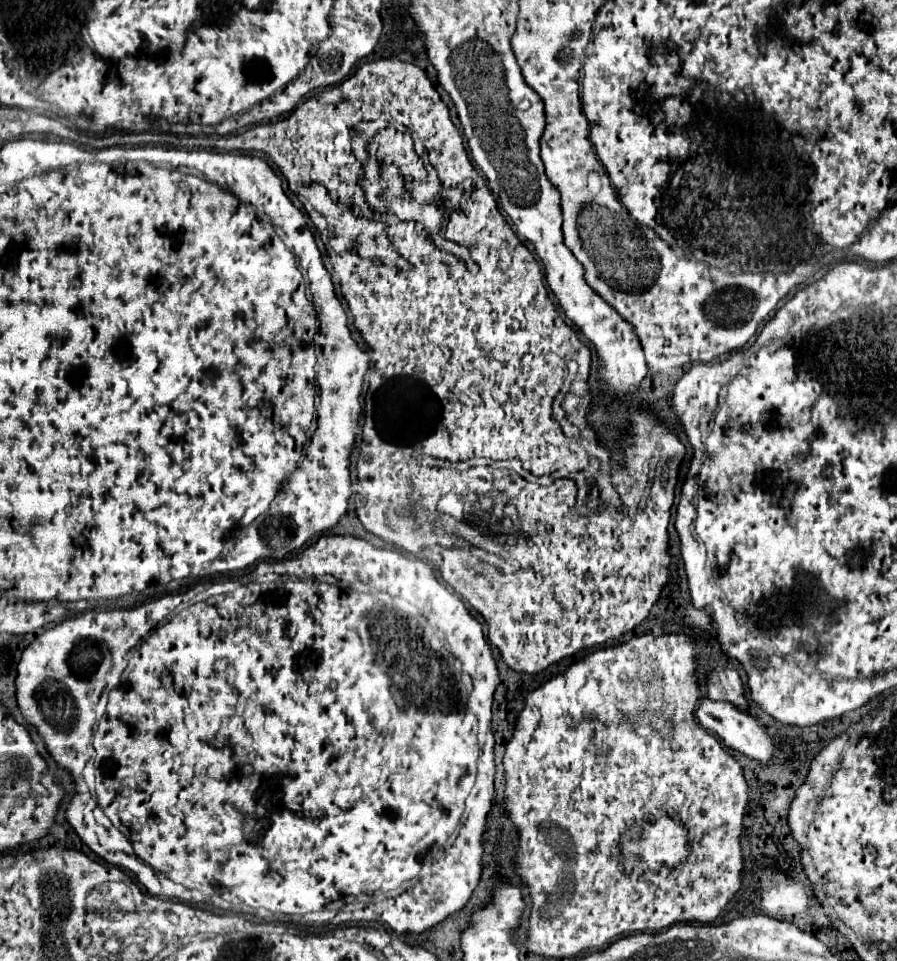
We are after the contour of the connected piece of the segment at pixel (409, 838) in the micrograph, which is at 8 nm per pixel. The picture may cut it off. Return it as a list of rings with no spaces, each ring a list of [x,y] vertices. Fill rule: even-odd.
[[[331,528],[331,529],[330,529],[330,530],[328,530],[328,532],[324,532],[324,533],[322,533],[322,534],[321,534],[321,535],[320,535],[320,536],[319,536],[319,538],[318,538],[318,540],[317,540],[317,541],[316,541],[316,542],[315,542],[315,543],[313,543],[313,544],[312,544],[312,545],[310,545],[310,546],[309,546],[309,547],[308,547],[308,548],[307,548],[307,549],[306,549],[306,550],[303,550],[303,551],[302,551],[302,553],[301,553],[301,552],[300,552],[300,553],[299,553],[299,554],[297,554],[297,555],[296,555],[296,556],[294,556],[294,557],[293,557],[293,558],[291,558],[291,559],[289,559],[289,560],[283,560],[283,561],[274,561],[274,562],[272,562],[272,563],[270,563],[270,564],[262,564],[262,566],[258,566],[258,568],[256,568],[256,570],[254,570],[254,572],[250,572],[250,574],[246,574],[246,576],[240,576],[240,578],[236,578],[236,580],[224,580],[224,584],[222,584],[222,582],[220,582],[220,580],[210,580],[210,582],[204,582],[204,584],[198,584],[198,586],[194,586],[194,588],[192,588],[192,590],[190,590],[190,592],[186,592],[186,594],[184,594],[184,596],[183,596],[183,594],[180,594],[180,593],[173,593],[173,594],[166,594],[166,595],[165,595],[165,596],[164,596],[164,597],[162,597],[162,598],[159,598],[159,599],[156,599],[156,602],[152,602],[152,604],[157,604],[157,606],[158,606],[158,609],[159,609],[159,610],[158,610],[158,612],[156,612],[156,608],[154,608],[154,606],[152,606],[152,604],[146,604],[146,606],[140,606],[140,608],[132,608],[132,610],[104,610],[104,612],[96,612],[96,610],[90,610],[90,612],[84,612],[84,614],[78,614],[78,616],[74,616],[74,618],[68,618],[68,620],[64,620],[64,622],[60,622],[60,624],[58,624],[58,626],[54,626],[54,628],[50,628],[50,630],[46,630],[46,632],[44,632],[44,634],[40,634],[40,636],[38,636],[38,638],[36,638],[36,640],[34,640],[34,642],[32,642],[32,644],[30,644],[30,646],[28,646],[28,648],[26,648],[26,650],[24,650],[24,652],[22,652],[22,660],[20,660],[20,664],[18,664],[18,678],[16,678],[16,698],[18,698],[18,706],[20,706],[20,710],[22,710],[22,714],[24,714],[24,718],[26,718],[26,720],[28,720],[28,722],[30,722],[30,724],[32,724],[32,726],[36,726],[36,730],[38,730],[38,734],[40,734],[40,736],[42,736],[42,740],[44,740],[44,744],[46,744],[46,748],[48,748],[48,752],[50,752],[50,756],[52,756],[52,758],[54,758],[54,760],[56,760],[56,762],[58,762],[58,764],[60,764],[60,766],[62,766],[62,768],[66,768],[66,770],[70,770],[70,772],[72,772],[72,776],[74,776],[74,782],[76,782],[76,786],[78,786],[78,794],[76,794],[76,796],[74,796],[74,798],[72,798],[72,800],[70,800],[70,804],[68,804],[68,810],[66,810],[66,820],[68,820],[68,822],[70,822],[70,826],[72,826],[72,828],[74,828],[74,832],[76,832],[76,834],[78,834],[78,836],[80,836],[80,838],[82,838],[82,842],[84,842],[84,844],[88,844],[88,846],[90,846],[90,848],[92,848],[92,852],[96,852],[96,854],[98,854],[98,856],[102,856],[102,858],[104,858],[104,860],[106,860],[106,862],[108,862],[108,864],[114,864],[114,866],[118,866],[118,868],[122,868],[122,870],[130,870],[130,872],[132,872],[132,874],[134,874],[134,876],[136,876],[136,880],[138,880],[138,882],[140,882],[140,884],[142,884],[142,886],[144,886],[144,888],[146,888],[146,890],[148,890],[148,892],[150,892],[150,894],[152,894],[152,896],[159,896],[159,897],[165,897],[165,898],[178,898],[178,900],[182,900],[182,902],[204,902],[204,896],[220,896],[220,898],[222,898],[222,900],[226,900],[226,902],[230,902],[230,904],[234,904],[234,906],[238,906],[238,904],[240,904],[240,906],[248,906],[248,904],[252,904],[252,908],[266,908],[266,910],[272,910],[272,912],[284,912],[284,914],[306,914],[306,912],[318,912],[318,910],[324,910],[324,908],[334,908],[334,910],[338,910],[338,908],[342,908],[342,910],[346,910],[346,912],[350,912],[350,914],[352,914],[352,916],[350,916],[350,920],[354,920],[354,922],[358,922],[358,920],[366,920],[366,922],[382,922],[382,924],[388,924],[388,926],[390,926],[390,928],[392,928],[392,930],[396,930],[396,932],[424,932],[424,930],[428,930],[428,928],[432,928],[432,926],[436,926],[436,924],[438,924],[438,922],[442,922],[442,920],[444,920],[444,918],[446,918],[446,916],[448,916],[448,914],[452,914],[452,912],[456,912],[456,910],[460,910],[460,908],[464,908],[464,906],[466,906],[466,902],[468,902],[468,898],[470,898],[470,896],[472,896],[472,892],[474,892],[474,888],[476,888],[476,884],[478,884],[478,880],[480,880],[480,868],[482,868],[482,866],[480,866],[480,858],[482,858],[482,832],[484,832],[484,822],[486,822],[486,814],[488,814],[488,812],[490,812],[490,806],[492,806],[492,794],[494,794],[494,745],[495,745],[495,738],[494,738],[494,735],[493,735],[493,732],[492,732],[492,730],[491,730],[491,728],[492,728],[492,726],[491,726],[491,725],[490,725],[490,724],[491,724],[491,721],[492,721],[492,702],[493,702],[493,700],[494,700],[494,693],[495,693],[495,690],[496,690],[496,686],[498,686],[498,672],[496,672],[496,665],[497,665],[497,666],[498,666],[498,658],[500,658],[500,659],[501,659],[501,660],[502,660],[502,658],[501,658],[501,656],[500,656],[500,657],[497,657],[497,656],[496,656],[496,657],[495,657],[495,656],[494,656],[494,658],[492,658],[492,654],[493,654],[493,646],[492,646],[492,645],[491,645],[491,644],[490,644],[490,646],[488,646],[488,644],[486,644],[486,640],[484,640],[484,636],[485,636],[485,638],[486,638],[486,639],[487,639],[487,641],[488,641],[488,630],[490,630],[490,628],[488,628],[488,624],[487,624],[487,632],[483,632],[483,634],[482,634],[482,631],[483,631],[483,624],[484,624],[484,623],[485,623],[485,622],[486,622],[486,620],[484,620],[484,616],[482,616],[482,614],[480,614],[480,612],[478,612],[478,610],[474,610],[474,608],[472,608],[472,606],[470,606],[470,604],[468,604],[468,602],[466,602],[466,600],[464,600],[464,599],[463,599],[463,598],[462,598],[462,596],[460,596],[460,595],[459,595],[459,594],[458,594],[458,593],[457,593],[457,592],[456,592],[456,591],[455,591],[455,590],[454,590],[454,589],[453,589],[453,588],[452,588],[452,587],[451,587],[451,586],[450,586],[450,585],[448,585],[448,584],[446,584],[446,582],[444,582],[444,581],[443,581],[443,580],[442,580],[442,577],[441,577],[441,576],[440,576],[440,572],[438,572],[438,570],[434,570],[434,569],[433,569],[433,568],[432,568],[432,566],[433,566],[433,564],[428,564],[428,562],[426,562],[426,560],[420,560],[420,558],[418,558],[418,556],[414,556],[414,554],[408,554],[408,553],[407,553],[407,552],[404,552],[404,550],[402,550],[402,548],[396,548],[396,546],[392,546],[392,544],[388,544],[388,543],[387,543],[387,542],[384,542],[384,544],[386,544],[386,548],[378,548],[378,546],[374,546],[374,544],[372,544],[372,542],[364,542],[364,540],[360,540],[360,538],[354,538],[354,536],[350,536],[350,534],[332,534],[332,528]],[[214,588],[238,588],[238,590],[230,590],[230,592],[218,592],[218,594],[214,594],[214,592],[212,592],[212,590],[214,590]],[[160,610],[162,610],[162,611],[166,611],[166,612],[167,612],[167,611],[168,611],[168,614],[170,614],[170,613],[171,613],[171,612],[172,612],[172,614],[170,614],[170,618],[168,618],[168,620],[158,620],[158,614],[160,614],[160,618],[162,618],[162,612],[160,612]],[[138,644],[140,644],[140,648],[138,648],[138,650],[136,650],[136,652],[134,652],[134,654],[132,654],[132,658],[130,658],[130,662],[128,662],[128,652],[130,652],[130,650],[132,650],[132,648],[136,648],[136,646],[138,646]],[[459,668],[460,668],[460,669],[462,669],[462,676],[468,676],[468,677],[465,677],[465,678],[463,678],[463,679],[464,679],[464,681],[465,681],[465,683],[466,683],[466,684],[467,684],[467,685],[466,685],[466,684],[465,684],[465,686],[470,686],[470,687],[471,687],[471,688],[470,688],[470,690],[468,690],[468,691],[467,691],[467,693],[466,693],[466,688],[464,688],[464,686],[462,686],[462,680],[460,680],[460,670],[458,670],[458,669],[459,669]],[[106,688],[114,688],[114,690],[112,690],[112,692],[110,692],[110,694],[108,694],[108,706],[106,706],[106,712],[104,712],[104,716],[102,716],[102,720],[100,720],[100,726],[98,726],[98,704],[100,704],[100,698],[102,698],[102,694],[104,694],[104,690],[106,690]],[[96,804],[98,804],[98,805],[97,805],[97,806],[99,806],[99,807],[100,807],[100,808],[101,808],[101,809],[102,809],[102,810],[104,810],[104,814],[106,814],[106,816],[108,816],[108,818],[110,818],[110,820],[112,820],[112,824],[114,824],[114,826],[116,826],[116,828],[115,828],[115,827],[114,827],[114,826],[111,826],[111,836],[109,836],[109,831],[108,831],[108,829],[107,829],[107,828],[105,828],[105,827],[104,827],[104,826],[102,826],[102,825],[100,825],[100,824],[98,824],[98,822],[96,822],[96,818],[94,818],[94,808],[96,808]],[[460,814],[462,814],[462,817],[461,817],[461,819],[460,819],[460,823],[459,823],[459,825],[458,825],[458,826],[460,826],[460,827],[459,827],[459,829],[458,829],[458,838],[456,838],[456,840],[454,840],[454,844],[452,844],[452,846],[450,846],[450,848],[448,848],[448,850],[446,850],[446,852],[444,852],[444,856],[442,856],[442,858],[438,858],[438,860],[434,860],[434,862],[432,862],[432,872],[430,872],[430,874],[428,874],[428,876],[422,876],[422,878],[420,878],[420,880],[418,880],[418,884],[414,884],[414,886],[412,886],[412,888],[406,888],[406,890],[404,890],[404,894],[388,894],[388,892],[394,892],[394,890],[398,890],[398,888],[400,888],[400,884],[404,884],[404,882],[408,882],[408,880],[410,880],[410,878],[414,878],[414,876],[416,876],[416,874],[420,874],[420,868],[422,868],[422,862],[424,862],[424,858],[426,858],[426,854],[428,854],[428,852],[430,852],[430,850],[432,850],[432,848],[438,848],[438,846],[442,846],[442,844],[444,844],[444,842],[446,842],[446,840],[448,840],[448,836],[450,836],[450,834],[452,834],[452,830],[454,830],[454,828],[456,828],[456,824],[458,824],[458,818],[460,818]]]

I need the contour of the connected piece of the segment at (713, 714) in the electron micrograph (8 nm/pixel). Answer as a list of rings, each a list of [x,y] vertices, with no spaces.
[[[702,698],[702,700],[698,702],[696,718],[698,718],[698,722],[700,722],[706,730],[718,734],[720,740],[722,740],[728,748],[732,748],[732,750],[736,750],[736,752],[742,752],[742,754],[746,754],[748,758],[754,758],[754,760],[760,760],[760,762],[768,762],[768,760],[772,758],[774,746],[772,746],[770,736],[764,732],[764,728],[758,724],[756,718],[748,716],[746,712],[740,712],[734,704],[724,702],[724,700],[718,702],[718,700]]]

